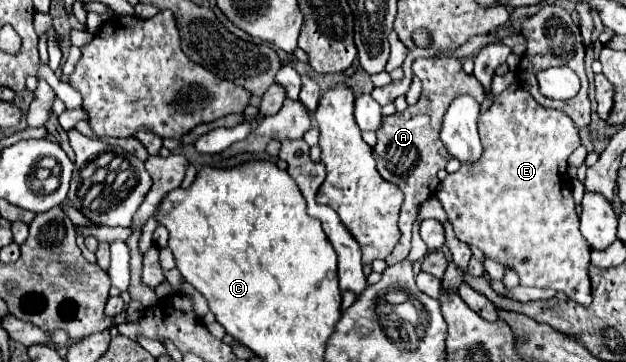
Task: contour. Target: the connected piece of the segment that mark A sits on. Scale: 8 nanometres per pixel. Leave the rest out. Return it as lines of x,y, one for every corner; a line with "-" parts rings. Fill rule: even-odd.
434,57
434,59
416,59
412,63
414,75
422,81
422,97
416,105
404,109
402,113
396,111
394,115
386,115
382,119
380,129
376,131
378,143
372,149
372,155
378,165
378,173
398,185
404,191
404,205
400,211
400,231
402,237
394,251
388,255
386,263
394,265
400,263
408,257
410,251
410,237
412,237
412,223
416,221
420,205
430,199
436,193
438,187
438,177
436,173
446,167
450,153
446,151
444,143
440,141
440,127
442,127
442,117
448,111
450,103
458,95
472,95
478,103
484,101
484,89
476,77
466,75
462,69
460,59
456,57

